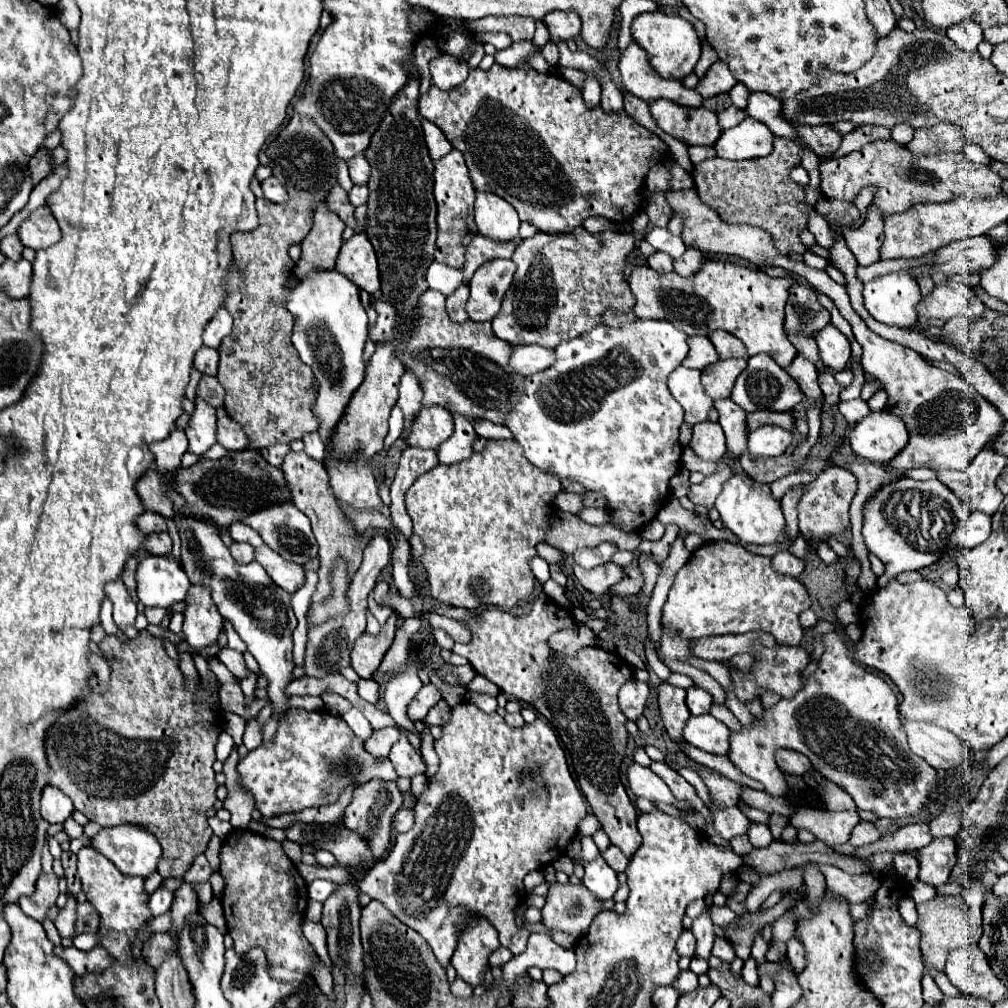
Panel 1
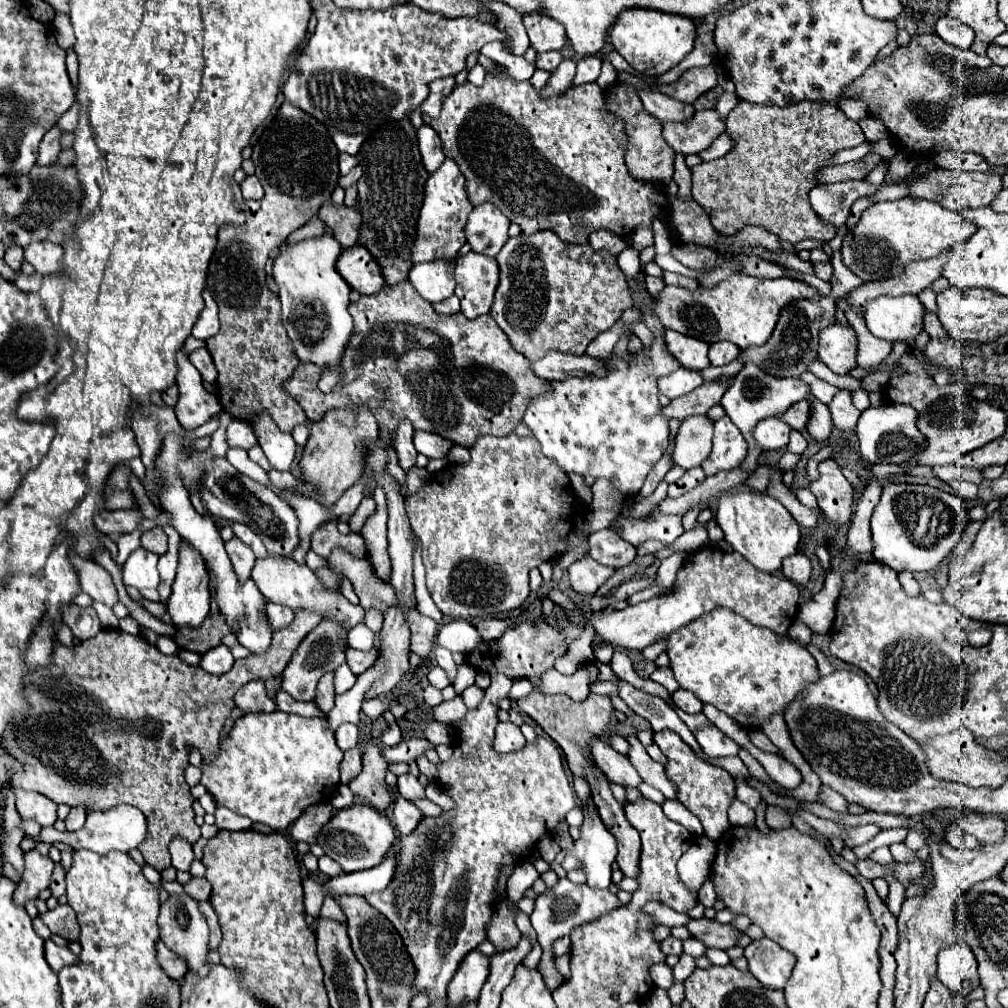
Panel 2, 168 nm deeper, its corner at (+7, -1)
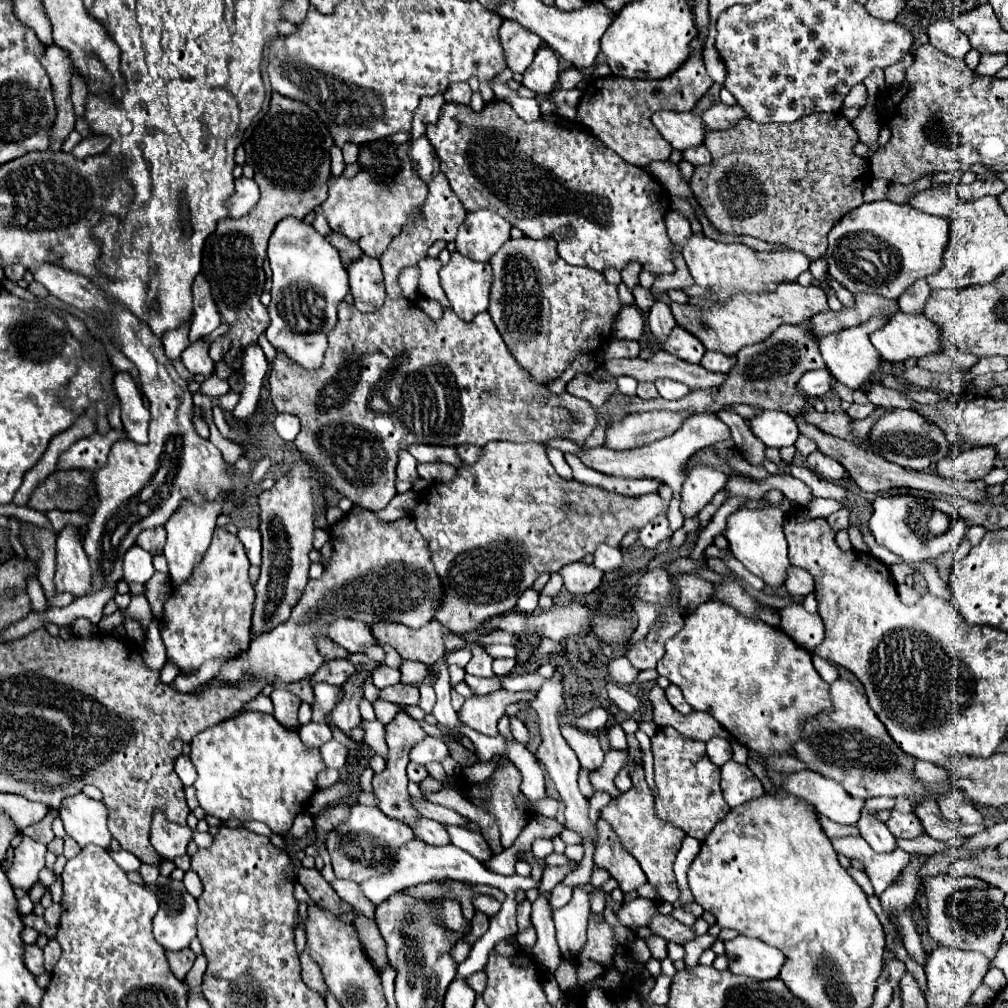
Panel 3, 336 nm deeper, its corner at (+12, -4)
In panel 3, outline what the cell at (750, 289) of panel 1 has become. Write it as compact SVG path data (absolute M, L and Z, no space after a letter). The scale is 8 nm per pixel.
M784 282L774 292L742 292L730 296L724 306L712 306L708 310L696 308L692 304L670 304L674 320L678 326L694 334L706 350L718 350L722 354L734 356L740 348L766 340L780 324L800 324L818 312L828 310L826 292L816 286L802 286L798 282Z

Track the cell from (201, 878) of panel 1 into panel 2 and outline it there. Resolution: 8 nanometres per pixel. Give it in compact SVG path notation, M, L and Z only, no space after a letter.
M175 837L175 839L169 843L169 853L171 853L171 859L173 859L173 867L175 867L177 871L189 871L191 861L193 861L195 857L193 857L191 845L189 845L183 837Z

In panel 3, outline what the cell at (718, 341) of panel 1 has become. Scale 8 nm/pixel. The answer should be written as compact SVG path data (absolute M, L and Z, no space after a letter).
M708 350L708 352L704 354L704 358L702 358L700 364L702 364L706 370L710 370L710 372L722 372L722 374L726 374L728 368L732 368L734 362L736 362L734 356L726 356L726 354L722 354L722 352L712 352L712 350Z

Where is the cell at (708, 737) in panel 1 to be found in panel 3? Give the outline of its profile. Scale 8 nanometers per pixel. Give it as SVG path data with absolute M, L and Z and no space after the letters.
M710 738L706 742L706 748L708 748L708 758L716 766L724 766L726 762L732 760L732 746L726 738Z

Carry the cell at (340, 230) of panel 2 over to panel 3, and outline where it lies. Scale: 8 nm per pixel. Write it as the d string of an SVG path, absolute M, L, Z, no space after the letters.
M330 232L330 234L326 234L326 240L332 246L336 246L336 250L340 252L340 258L342 258L342 264L344 266L348 266L352 260L356 260L356 256L362 256L360 246L356 242L352 242L350 238L346 238L346 236L340 236L336 232Z

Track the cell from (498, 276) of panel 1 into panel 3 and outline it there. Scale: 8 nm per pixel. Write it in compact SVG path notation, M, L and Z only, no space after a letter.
M458 252L440 270L440 282L452 310L466 322L488 310L492 268L488 262L474 262Z

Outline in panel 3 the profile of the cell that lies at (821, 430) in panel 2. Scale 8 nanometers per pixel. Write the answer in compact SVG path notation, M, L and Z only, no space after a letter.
M800 434L800 438L796 440L796 450L800 450L804 456L808 456L808 454L812 454L812 452L816 452L818 450L818 444L812 440L812 438L808 438L808 436L802 436Z

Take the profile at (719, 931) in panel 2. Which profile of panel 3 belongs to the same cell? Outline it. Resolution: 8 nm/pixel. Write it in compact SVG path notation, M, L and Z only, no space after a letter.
M654 916L650 926L654 934L666 938L668 942L676 942L676 944L686 944L690 940L694 940L694 930L692 926L684 926L682 922L678 922L674 916Z

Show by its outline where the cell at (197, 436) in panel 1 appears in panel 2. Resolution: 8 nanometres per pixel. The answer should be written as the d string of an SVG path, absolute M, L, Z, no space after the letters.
M183 349L177 351L177 387L179 401L175 405L175 415L185 429L195 429L209 421L211 415L223 411L217 395L203 389L201 373L191 365Z

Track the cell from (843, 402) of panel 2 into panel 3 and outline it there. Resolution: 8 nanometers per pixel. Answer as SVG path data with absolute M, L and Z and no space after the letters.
M876 316L876 320L868 320L868 324L860 324L860 326L854 326L854 328L846 328L846 330L822 336L822 340L820 340L820 354L822 354L824 362L826 362L828 372L838 382L842 382L844 386L848 386L850 390L858 390L878 370L878 366L880 366L880 354L872 348L868 336L876 328L880 328L880 324L886 318L888 316Z

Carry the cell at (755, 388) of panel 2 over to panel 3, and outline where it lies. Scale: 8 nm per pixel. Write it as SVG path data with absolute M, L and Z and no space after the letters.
M812 370L804 372L796 386L804 396L814 398L814 396L824 396L830 390L830 382L832 376L828 376L828 370Z

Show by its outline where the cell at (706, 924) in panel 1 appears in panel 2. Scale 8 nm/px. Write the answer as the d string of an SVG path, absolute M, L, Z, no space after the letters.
M681 955L679 957L679 963L673 967L673 979L675 979L675 983L681 983L681 981L685 981L691 973L693 973L693 969L695 969L697 965L695 965L695 959L691 957L691 955Z

